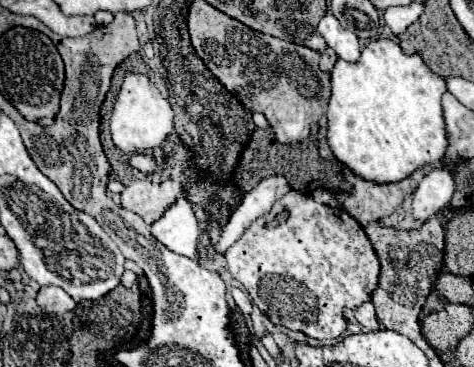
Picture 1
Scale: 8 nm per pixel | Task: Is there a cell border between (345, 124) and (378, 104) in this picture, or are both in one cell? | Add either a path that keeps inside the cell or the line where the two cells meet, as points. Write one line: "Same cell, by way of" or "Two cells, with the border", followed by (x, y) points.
Same cell, by way of (355, 112)

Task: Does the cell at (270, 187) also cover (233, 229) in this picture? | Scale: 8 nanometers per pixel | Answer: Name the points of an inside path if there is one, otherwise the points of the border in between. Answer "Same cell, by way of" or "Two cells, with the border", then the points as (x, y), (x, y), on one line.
Same cell, by way of (253, 207)

